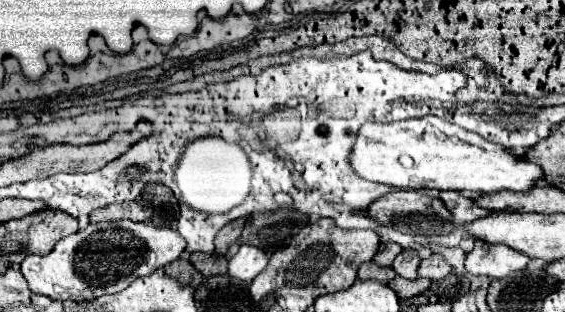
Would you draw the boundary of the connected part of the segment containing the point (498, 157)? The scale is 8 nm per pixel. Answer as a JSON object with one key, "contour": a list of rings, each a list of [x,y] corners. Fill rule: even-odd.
{"contour":[[[433,115],[387,125],[365,123],[351,153],[351,167],[355,167],[359,177],[375,183],[409,189],[451,189],[459,193],[529,191],[543,179],[543,169],[537,163]]]}

